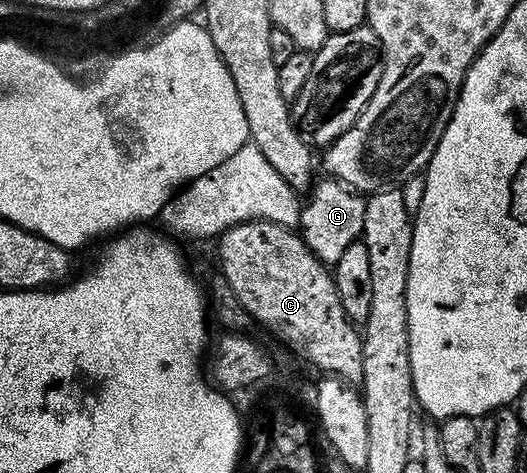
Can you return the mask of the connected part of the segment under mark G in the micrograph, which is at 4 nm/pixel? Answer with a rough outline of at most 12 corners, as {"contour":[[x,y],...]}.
{"contour":[[318,180],[301,210],[305,246],[335,263],[361,237],[366,198]]}

